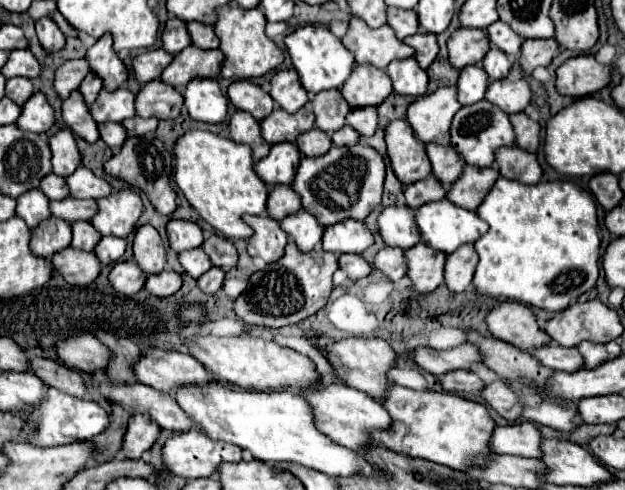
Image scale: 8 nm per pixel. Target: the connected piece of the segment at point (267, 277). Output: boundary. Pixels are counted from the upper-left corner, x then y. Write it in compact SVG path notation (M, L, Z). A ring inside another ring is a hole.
M290 240L286 246L286 254L278 262L268 264L266 270L250 276L248 288L236 300L234 310L246 324L274 326L274 328L296 324L316 314L328 302L334 290L332 274L336 270L338 270L336 254L326 252L326 250L300 252L294 240Z

